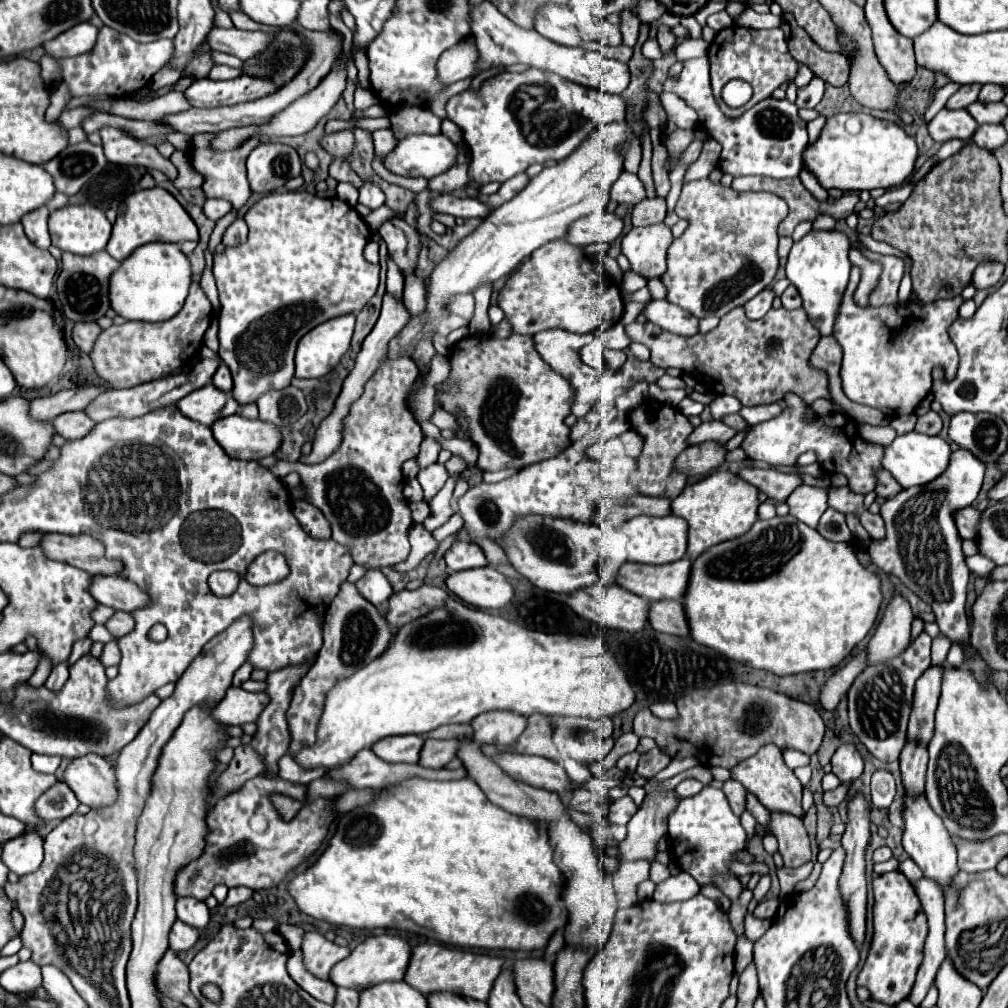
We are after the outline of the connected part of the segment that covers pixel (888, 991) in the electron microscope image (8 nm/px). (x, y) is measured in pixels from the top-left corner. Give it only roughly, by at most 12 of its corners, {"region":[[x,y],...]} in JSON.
{"region":[[897,870],[873,880],[873,942],[857,978],[899,1004],[923,960],[927,918]]}

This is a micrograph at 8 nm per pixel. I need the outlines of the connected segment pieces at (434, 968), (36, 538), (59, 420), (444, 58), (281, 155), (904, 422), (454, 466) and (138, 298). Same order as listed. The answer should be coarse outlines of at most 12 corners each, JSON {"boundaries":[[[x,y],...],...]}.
{"boundaries":[[[425,942],[405,982],[487,1000],[503,958]],[[27,532],[21,534],[17,544],[39,546],[43,532]],[[65,412],[53,420],[55,432],[79,440],[95,422],[85,412]],[[459,44],[437,60],[437,80],[453,84],[475,72],[475,44]],[[261,142],[247,160],[253,192],[301,174],[295,148]],[[915,414],[897,416],[889,426],[897,434],[907,434],[913,430],[917,416]],[[453,454],[445,462],[451,476],[461,474],[467,468],[461,456]],[[179,244],[137,248],[109,280],[125,320],[175,316],[191,286]]]}

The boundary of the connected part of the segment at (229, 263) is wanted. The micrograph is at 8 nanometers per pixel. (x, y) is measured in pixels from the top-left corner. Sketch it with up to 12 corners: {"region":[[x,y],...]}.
{"region":[[273,192],[213,260],[239,406],[379,286],[341,198]]}

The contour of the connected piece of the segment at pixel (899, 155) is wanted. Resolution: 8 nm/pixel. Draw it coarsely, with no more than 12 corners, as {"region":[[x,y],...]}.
{"region":[[869,114],[827,118],[803,168],[829,190],[901,186],[917,144]]}

